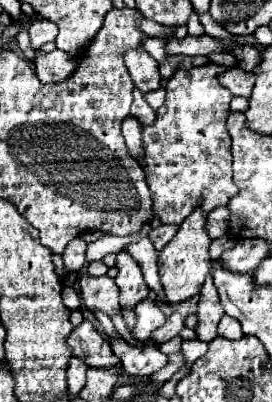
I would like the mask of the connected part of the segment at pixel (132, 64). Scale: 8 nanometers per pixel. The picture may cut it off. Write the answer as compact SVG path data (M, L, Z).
M144 50L144 52L128 52L124 58L128 64L128 72L136 84L136 88L142 94L148 94L152 90L160 88L162 76L158 70L158 62Z

